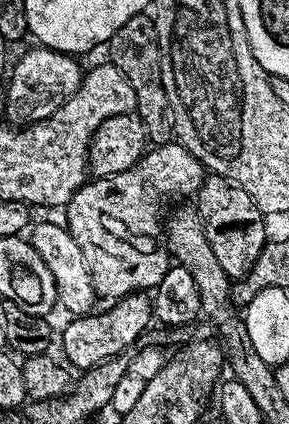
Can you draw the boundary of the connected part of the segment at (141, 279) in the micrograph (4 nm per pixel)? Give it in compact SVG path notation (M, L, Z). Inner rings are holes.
M169 142L151 147L142 159L120 174L87 179L80 190L72 194L72 198L64 205L64 226L72 234L72 238L76 238L76 246L80 246L84 253L84 262L88 262L88 274L92 274L92 286L99 297L107 296L107 301L114 302L134 292L158 287L160 278L164 278L164 274L172 267L172 256L164 243L162 199L177 201L179 198L193 197L201 186L203 177L201 162L184 145Z

